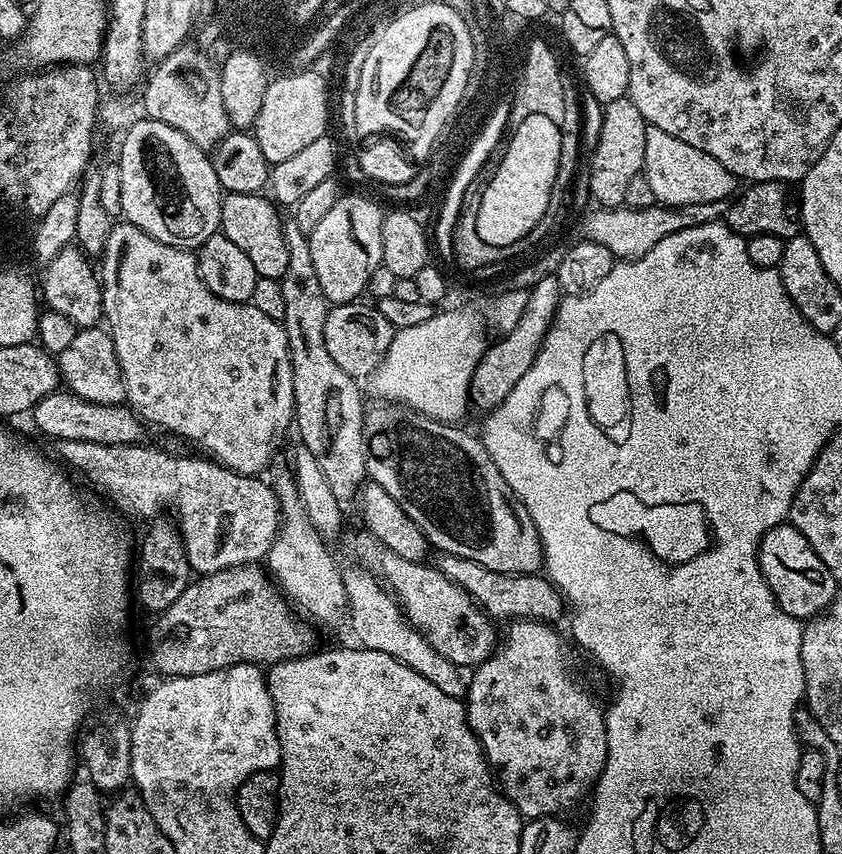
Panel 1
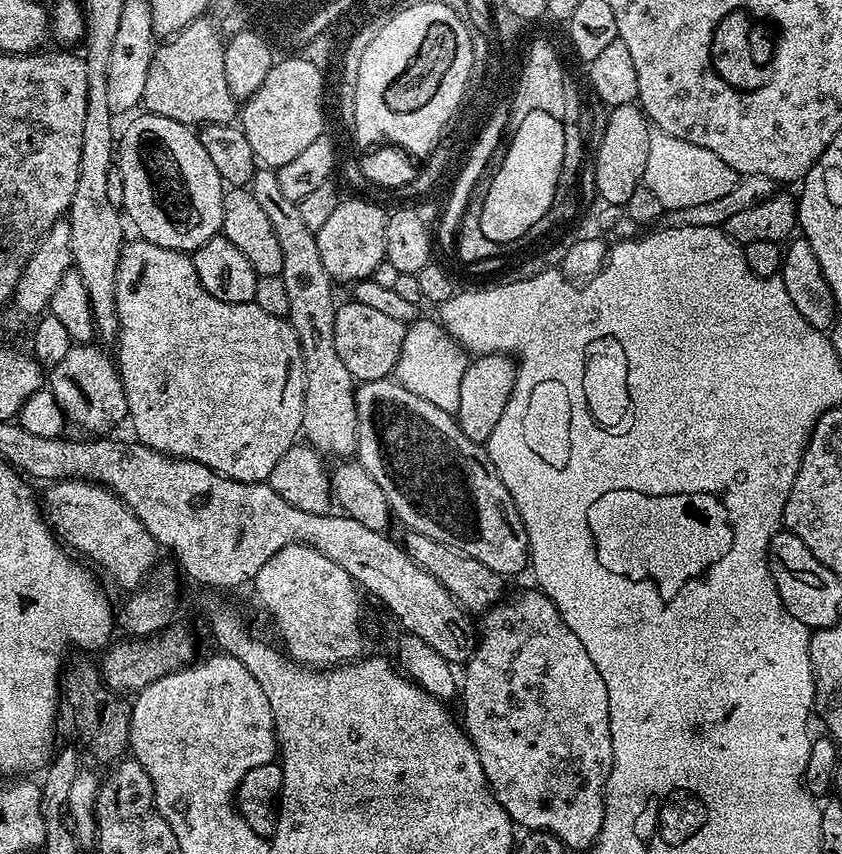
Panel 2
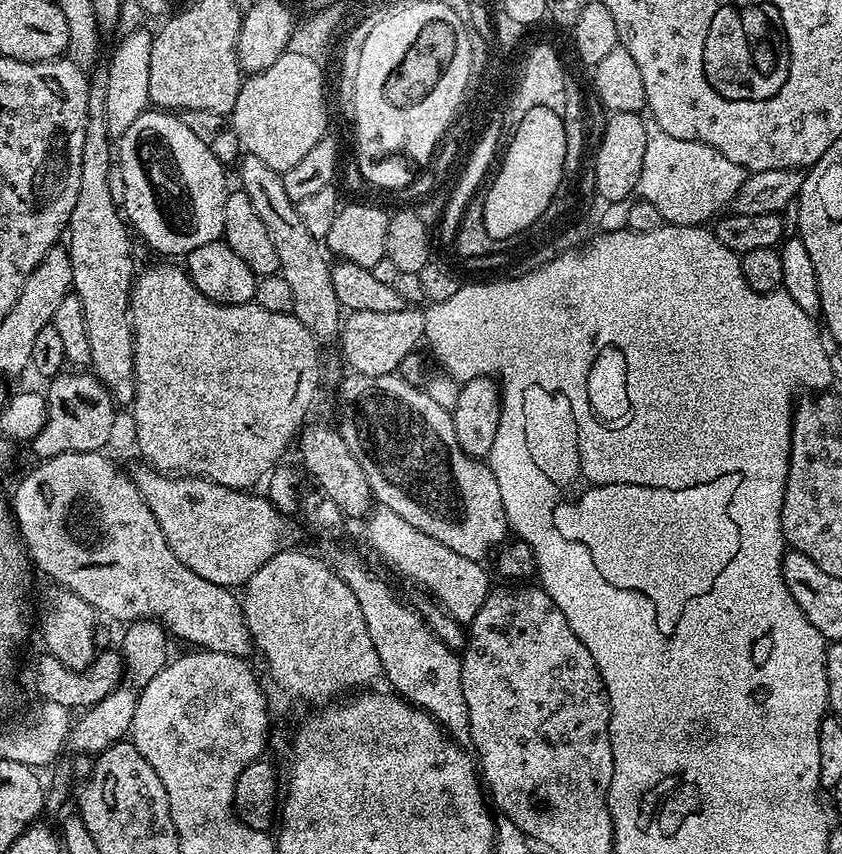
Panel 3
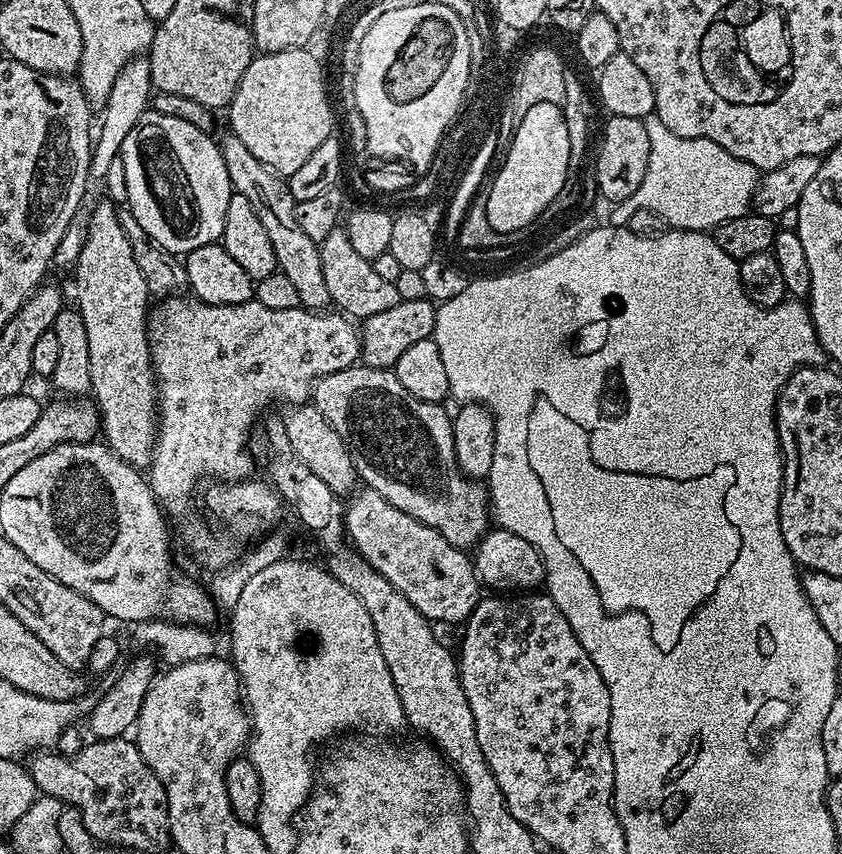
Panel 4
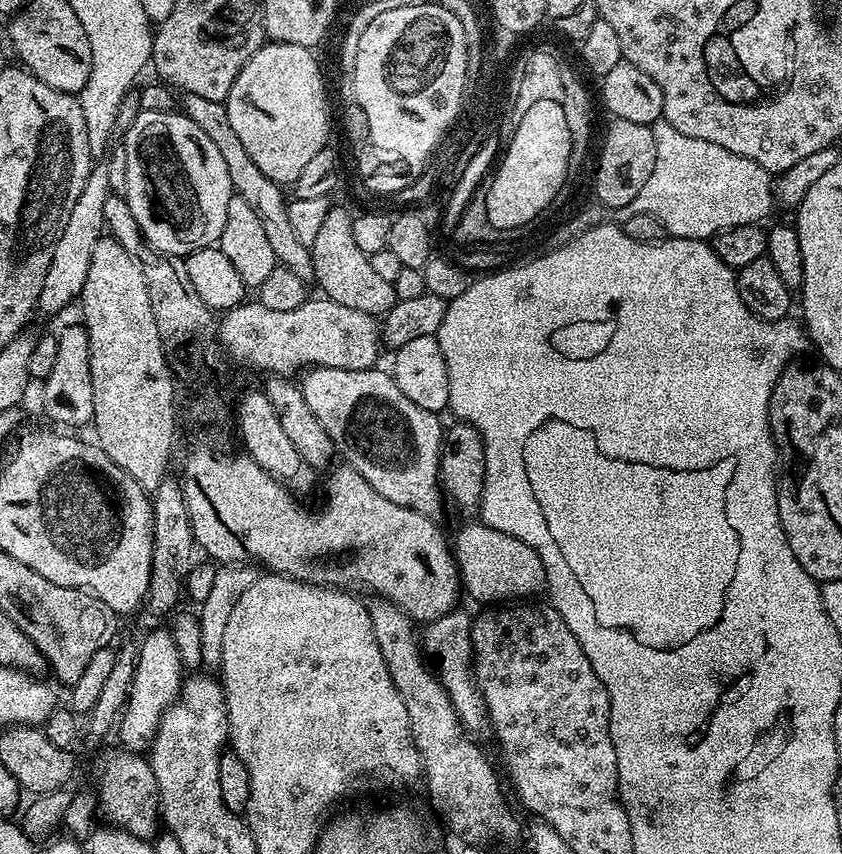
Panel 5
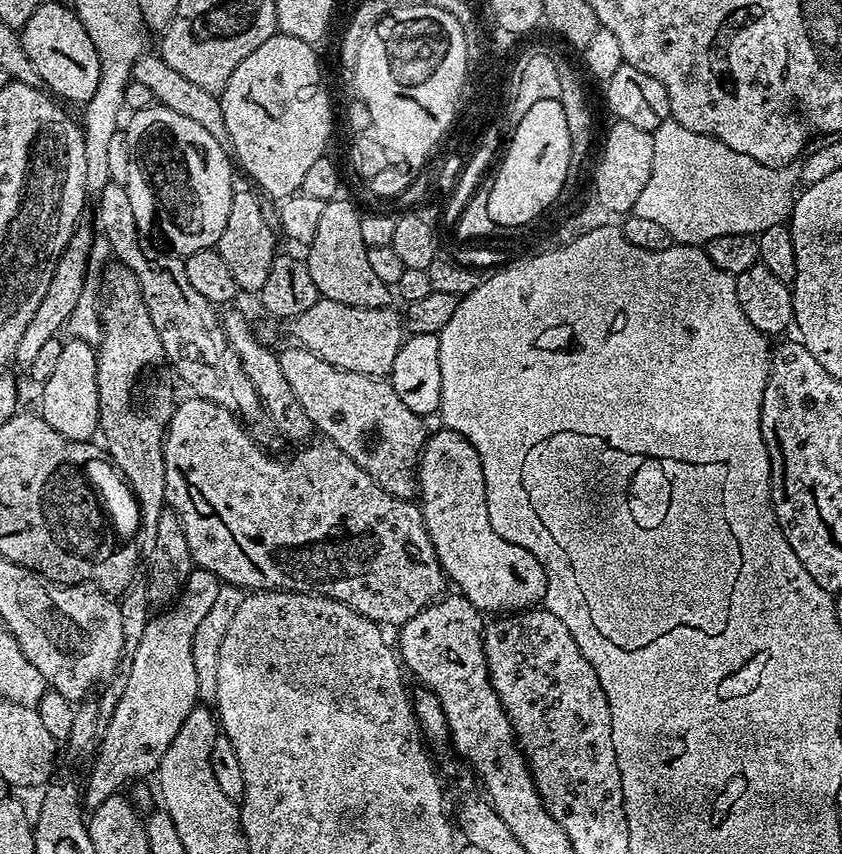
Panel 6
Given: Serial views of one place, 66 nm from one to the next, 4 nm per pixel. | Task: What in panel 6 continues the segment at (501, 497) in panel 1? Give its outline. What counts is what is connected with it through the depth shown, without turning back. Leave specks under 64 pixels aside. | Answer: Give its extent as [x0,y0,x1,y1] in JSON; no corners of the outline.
[279,347,430,500]

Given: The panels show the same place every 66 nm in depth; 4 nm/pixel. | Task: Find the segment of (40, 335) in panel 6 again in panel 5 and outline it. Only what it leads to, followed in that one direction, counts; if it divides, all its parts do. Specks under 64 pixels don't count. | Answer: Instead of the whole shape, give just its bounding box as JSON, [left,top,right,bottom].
[39,162,110,316]

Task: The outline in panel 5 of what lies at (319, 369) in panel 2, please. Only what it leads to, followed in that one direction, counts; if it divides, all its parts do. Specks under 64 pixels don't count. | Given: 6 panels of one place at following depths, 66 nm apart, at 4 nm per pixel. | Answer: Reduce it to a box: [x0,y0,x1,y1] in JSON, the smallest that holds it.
[182,94,314,282]

